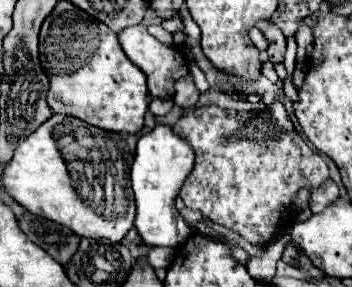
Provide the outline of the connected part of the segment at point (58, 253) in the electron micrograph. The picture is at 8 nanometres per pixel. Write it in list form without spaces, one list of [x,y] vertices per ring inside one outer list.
[[[25,210],[17,212],[17,220],[23,232],[27,232],[31,242],[39,244],[61,266],[69,266],[81,240],[75,232],[71,232],[69,228],[63,228],[61,224],[55,224],[51,220],[25,212]]]

